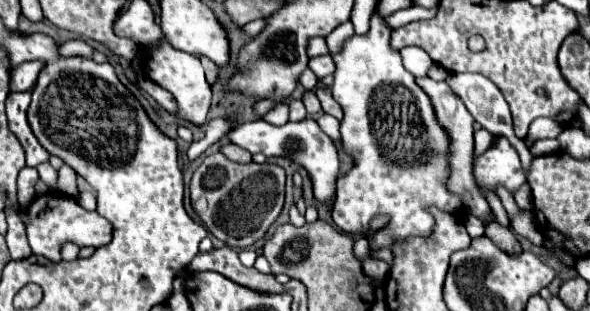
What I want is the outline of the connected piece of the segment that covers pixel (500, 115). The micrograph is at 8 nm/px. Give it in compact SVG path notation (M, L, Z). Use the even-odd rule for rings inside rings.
M476 73L448 75L448 77L446 77L446 83L448 83L450 89L452 89L452 91L454 91L462 101L464 101L466 109L472 113L472 117L474 117L474 119L476 119L476 121L478 121L486 131L490 131L492 135L504 135L504 137L510 139L510 143L516 147L516 151L518 151L518 155L520 155L520 159L522 159L522 167L524 167L524 171L528 173L528 165L532 163L534 155L530 153L530 149L526 147L526 143L514 135L510 109L508 109L506 99L502 97L500 89L498 89L498 87L496 87L488 77L484 77L484 75L476 75Z

